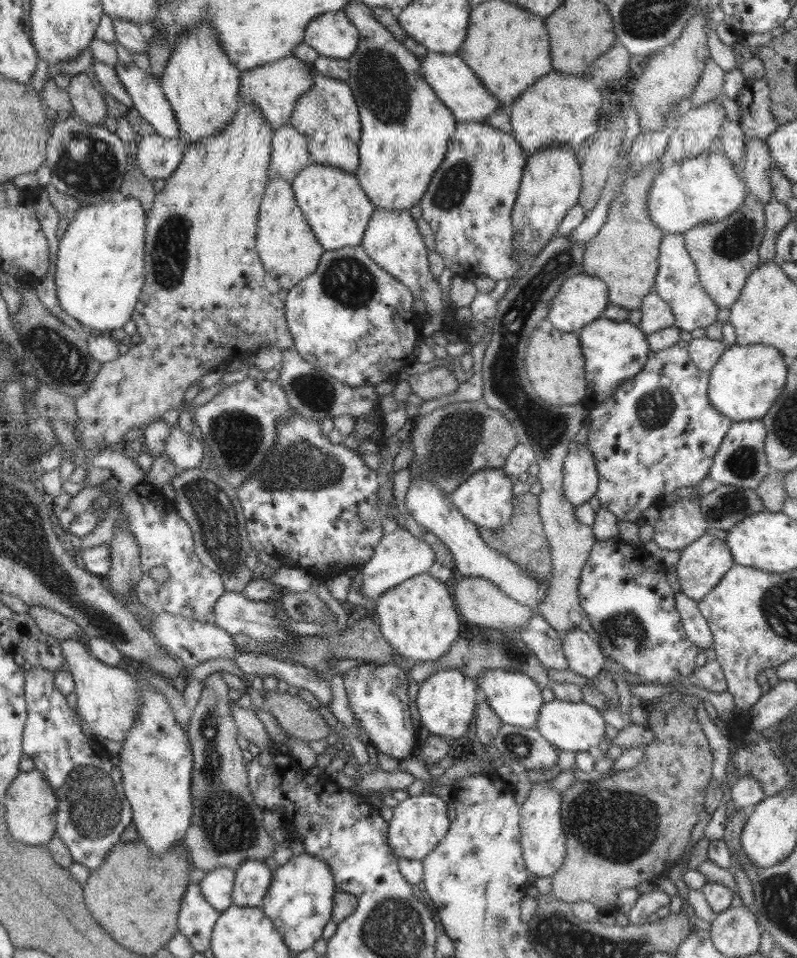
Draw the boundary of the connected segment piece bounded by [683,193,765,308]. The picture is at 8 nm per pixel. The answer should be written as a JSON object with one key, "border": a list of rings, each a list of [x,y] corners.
{"border":[[[748,193],[744,205],[729,217],[691,228],[683,234],[686,250],[697,268],[698,278],[718,308],[730,308],[740,296],[748,275],[758,266],[758,247],[764,234],[765,204]]]}

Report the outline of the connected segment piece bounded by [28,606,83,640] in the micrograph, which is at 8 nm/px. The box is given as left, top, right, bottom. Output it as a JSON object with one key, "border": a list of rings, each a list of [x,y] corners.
{"border":[[[32,606],[28,614],[44,634],[58,640],[76,638],[83,640],[81,628],[67,616],[42,606]]]}

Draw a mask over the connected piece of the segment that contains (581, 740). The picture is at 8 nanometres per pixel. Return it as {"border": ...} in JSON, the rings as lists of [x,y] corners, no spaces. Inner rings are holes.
{"border":[[[553,699],[543,702],[535,724],[535,728],[552,746],[570,752],[595,751],[598,744],[605,740],[606,723],[596,707],[580,702],[566,702]]]}

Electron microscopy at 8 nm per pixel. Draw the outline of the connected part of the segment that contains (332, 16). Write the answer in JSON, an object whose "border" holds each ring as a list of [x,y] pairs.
{"border":[[[342,10],[328,11],[313,18],[306,26],[303,42],[318,55],[350,59],[358,49],[359,30]]]}

